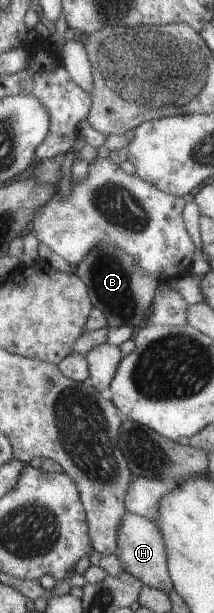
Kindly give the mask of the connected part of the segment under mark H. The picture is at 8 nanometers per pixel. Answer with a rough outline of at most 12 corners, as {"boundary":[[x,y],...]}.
{"boundary":[[127,511],[115,555],[144,586],[173,588],[162,534]]}

